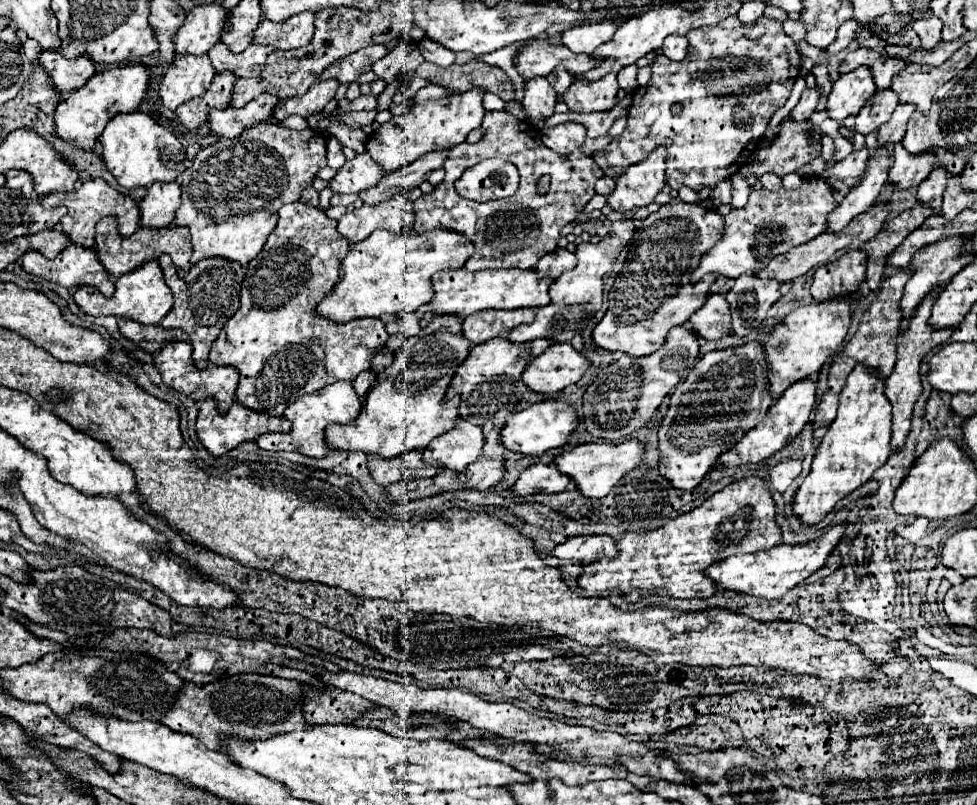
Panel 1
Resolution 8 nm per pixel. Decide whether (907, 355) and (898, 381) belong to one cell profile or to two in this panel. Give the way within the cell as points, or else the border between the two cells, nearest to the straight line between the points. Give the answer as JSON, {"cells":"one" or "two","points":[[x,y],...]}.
{"cells":"one","points":[[899,379]]}

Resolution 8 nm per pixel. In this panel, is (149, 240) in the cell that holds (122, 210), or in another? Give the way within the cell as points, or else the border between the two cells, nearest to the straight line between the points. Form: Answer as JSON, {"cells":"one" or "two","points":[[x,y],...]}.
{"cells":"two","points":[[96,226],[100,219],[106,217],[115,217],[117,219],[118,233],[120,235],[133,235],[137,230],[139,230],[140,227]]}

